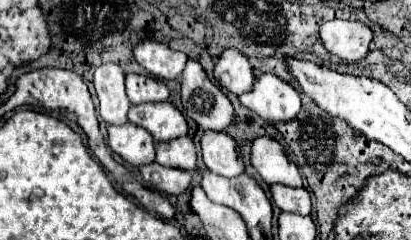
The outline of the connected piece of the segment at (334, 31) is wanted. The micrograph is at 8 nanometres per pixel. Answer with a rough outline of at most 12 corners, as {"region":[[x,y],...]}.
{"region":[[360,21],[322,23],[320,39],[332,55],[360,61],[372,31]]}

